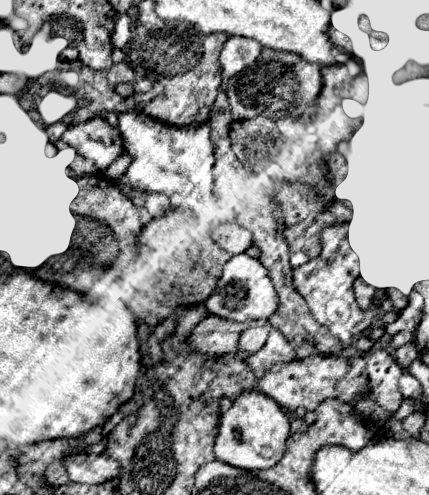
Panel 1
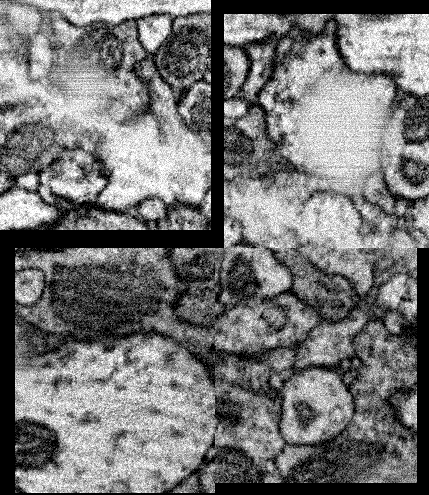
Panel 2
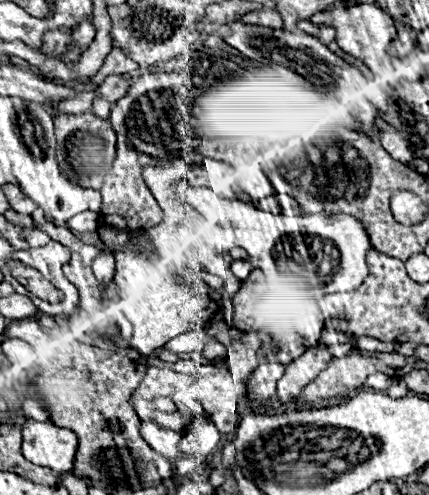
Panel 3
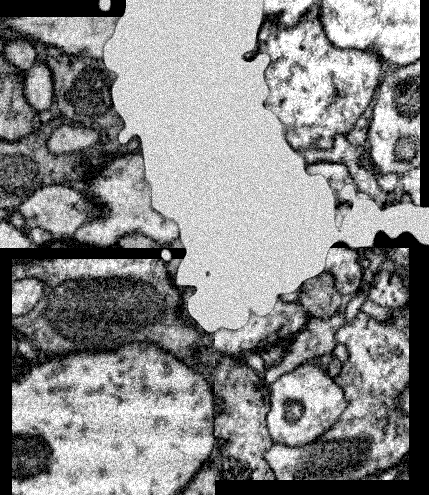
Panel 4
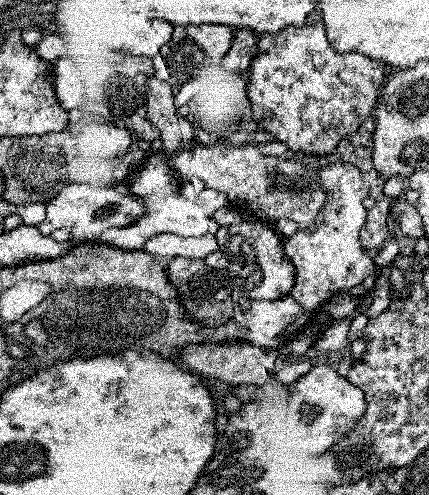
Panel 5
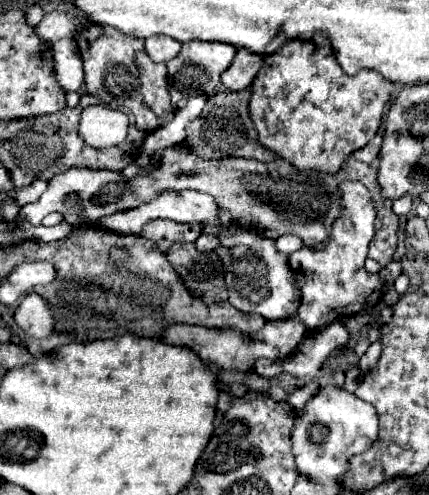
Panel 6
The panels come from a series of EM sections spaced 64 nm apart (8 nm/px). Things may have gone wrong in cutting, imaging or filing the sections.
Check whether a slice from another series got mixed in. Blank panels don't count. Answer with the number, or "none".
3

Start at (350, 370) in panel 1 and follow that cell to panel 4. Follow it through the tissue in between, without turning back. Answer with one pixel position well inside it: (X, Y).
(317, 338)

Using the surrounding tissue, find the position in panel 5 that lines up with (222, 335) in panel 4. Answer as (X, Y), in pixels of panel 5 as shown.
(248, 367)

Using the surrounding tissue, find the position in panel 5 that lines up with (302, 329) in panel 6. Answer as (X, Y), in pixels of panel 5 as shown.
(296, 313)

